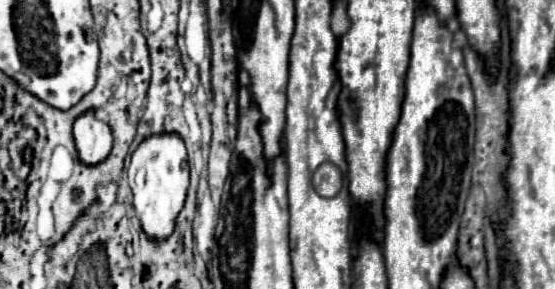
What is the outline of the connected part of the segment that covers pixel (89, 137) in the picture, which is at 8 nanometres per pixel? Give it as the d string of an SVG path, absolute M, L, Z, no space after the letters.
M92 112L82 114L74 124L74 140L78 158L86 166L96 166L108 158L112 150L112 132L108 124L94 118Z

